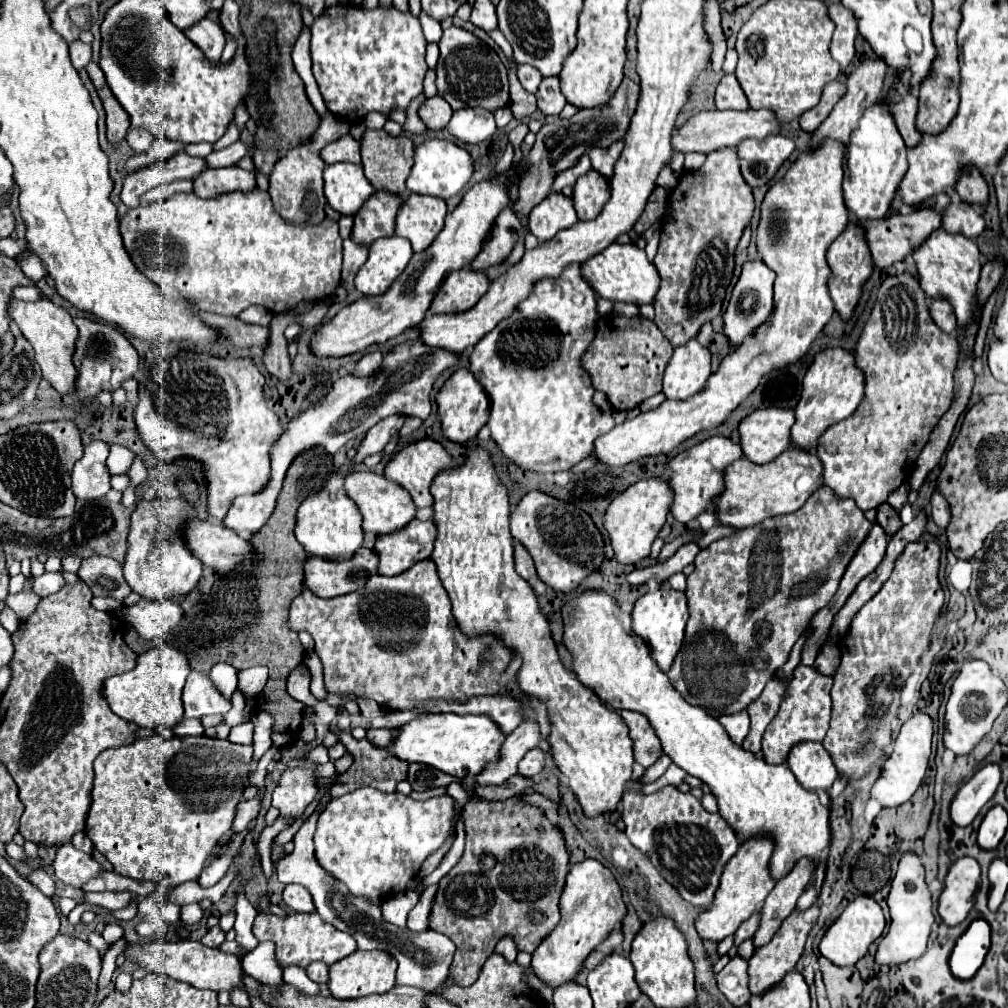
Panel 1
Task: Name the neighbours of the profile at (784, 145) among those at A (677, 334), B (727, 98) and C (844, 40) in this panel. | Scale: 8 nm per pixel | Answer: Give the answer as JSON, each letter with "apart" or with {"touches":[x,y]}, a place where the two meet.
{"A":{"touches":[740,170]},"B":"apart","C":"apart"}

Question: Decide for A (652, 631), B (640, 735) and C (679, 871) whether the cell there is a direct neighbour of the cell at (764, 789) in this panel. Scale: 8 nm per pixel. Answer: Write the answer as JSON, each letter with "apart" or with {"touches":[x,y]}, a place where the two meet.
{"A":{"touches":[646,644]},"B":{"touches":[648,722]},"C":{"touches":[729,826]}}

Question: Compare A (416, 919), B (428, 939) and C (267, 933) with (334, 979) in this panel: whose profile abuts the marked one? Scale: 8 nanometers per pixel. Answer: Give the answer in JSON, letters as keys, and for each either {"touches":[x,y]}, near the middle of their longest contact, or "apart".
{"A":"apart","B":{"touches":[389,955]},"C":{"touches":[343,957]}}

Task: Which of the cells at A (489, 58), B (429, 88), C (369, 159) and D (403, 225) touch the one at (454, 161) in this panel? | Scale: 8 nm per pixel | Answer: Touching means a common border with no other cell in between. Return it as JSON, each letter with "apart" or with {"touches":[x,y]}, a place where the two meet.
{"A":"apart","B":"apart","C":{"touches":[410,169]},"D":{"touches":[428,195]}}

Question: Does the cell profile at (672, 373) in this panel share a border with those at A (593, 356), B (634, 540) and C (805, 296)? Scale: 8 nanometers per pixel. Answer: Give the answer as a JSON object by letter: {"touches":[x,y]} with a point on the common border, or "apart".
{"A":{"touches":[665,370]},"B":"apart","C":{"touches":[693,394]}}

